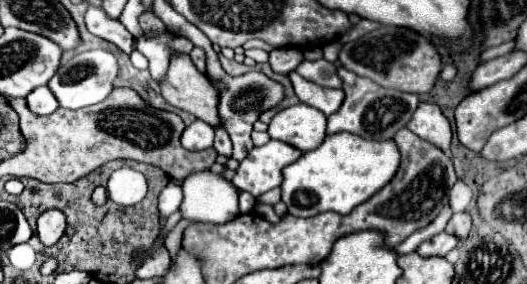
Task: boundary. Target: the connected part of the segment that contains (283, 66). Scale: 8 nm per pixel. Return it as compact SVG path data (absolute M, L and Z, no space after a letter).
M282 47L270 53L270 67L274 73L280 73L280 75L294 71L300 61L302 61L302 53L300 49L294 49L294 47Z

